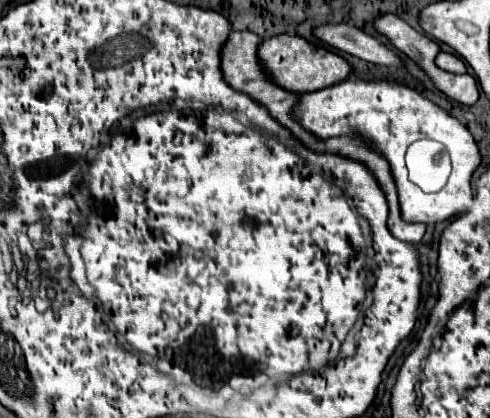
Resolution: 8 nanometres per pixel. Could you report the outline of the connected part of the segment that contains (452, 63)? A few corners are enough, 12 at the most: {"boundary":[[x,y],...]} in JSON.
{"boundary":[[440,51],[436,61],[450,73],[466,73],[466,65],[456,55]]}

